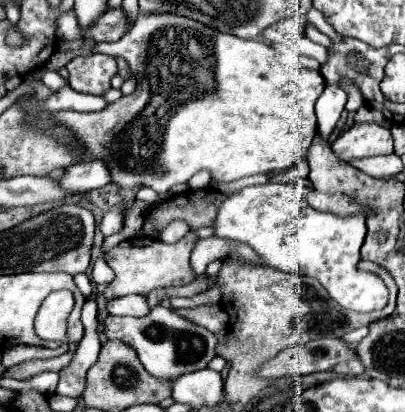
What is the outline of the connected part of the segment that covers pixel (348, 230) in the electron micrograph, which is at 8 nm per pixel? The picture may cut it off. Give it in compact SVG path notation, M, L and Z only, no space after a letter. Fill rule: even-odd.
M308 179L246 187L220 205L214 235L250 245L258 257L274 269L318 279L330 299L344 309L370 313L386 307L388 287L384 281L376 273L358 269L360 247L366 237L364 215L340 217L330 211L318 211L306 203L306 193L310 191L312 183Z

